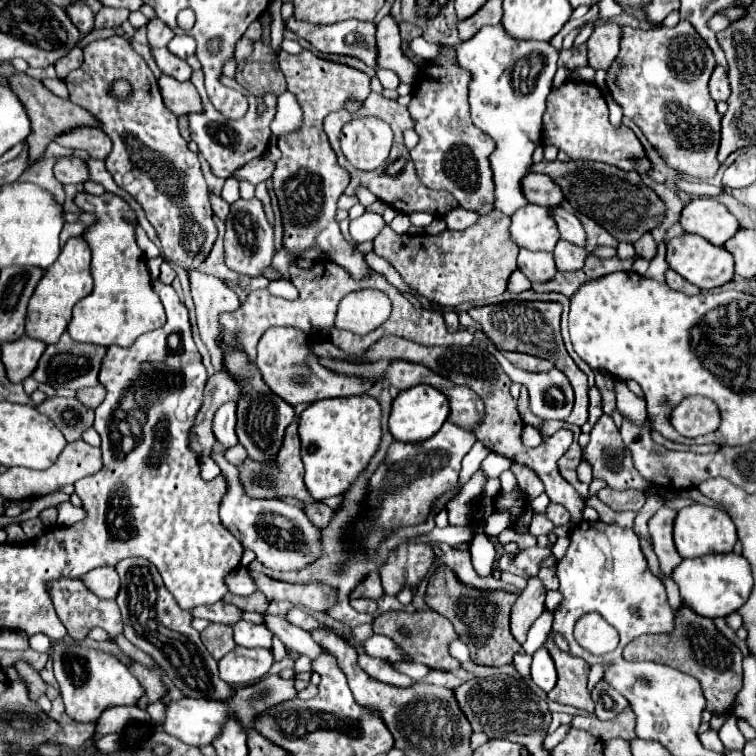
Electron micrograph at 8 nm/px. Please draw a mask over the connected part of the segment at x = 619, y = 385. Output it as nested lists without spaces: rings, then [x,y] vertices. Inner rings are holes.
[[[616,381],[616,399],[618,399],[618,411],[622,417],[628,417],[634,425],[644,425],[646,421],[646,401],[636,397],[624,381]]]

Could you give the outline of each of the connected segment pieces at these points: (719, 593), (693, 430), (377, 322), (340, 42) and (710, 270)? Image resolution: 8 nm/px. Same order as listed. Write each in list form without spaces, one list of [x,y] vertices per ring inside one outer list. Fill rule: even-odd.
[[[712,553],[696,559],[684,559],[674,571],[672,579],[680,589],[684,605],[702,617],[726,617],[742,607],[752,591],[750,565],[742,555],[734,553]]]
[[[694,395],[672,411],[672,425],[682,435],[706,435],[720,425],[720,413],[710,399]]]
[[[376,289],[348,293],[340,305],[334,325],[352,333],[366,335],[380,327],[390,315],[390,299]]]
[[[294,17],[286,23],[296,35],[308,39],[318,51],[322,53],[340,53],[340,55],[354,55],[362,59],[366,65],[376,65],[376,25],[374,23],[360,23],[356,19],[340,21],[334,25],[312,27],[310,23],[300,23]]]
[[[684,233],[666,243],[666,263],[670,269],[674,269],[678,275],[682,275],[686,281],[694,283],[702,291],[720,287],[720,285],[728,283],[734,275],[732,255],[728,251],[724,251],[724,247],[716,247],[716,245],[708,243],[706,239],[702,239],[700,235],[690,235],[690,233]]]

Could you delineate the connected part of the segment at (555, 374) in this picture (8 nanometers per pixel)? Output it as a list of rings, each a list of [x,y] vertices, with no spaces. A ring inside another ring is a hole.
[[[477,331],[475,338],[484,345],[512,382],[526,385],[530,393],[530,411],[540,419],[568,419],[572,405],[574,405],[574,393],[566,379],[566,375],[558,369],[552,369],[548,373],[526,373],[517,367],[510,365],[502,352],[496,349],[495,345],[485,336],[484,332]]]

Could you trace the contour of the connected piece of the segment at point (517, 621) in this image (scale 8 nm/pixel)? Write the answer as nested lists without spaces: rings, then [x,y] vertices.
[[[536,577],[528,579],[528,585],[524,591],[520,591],[516,603],[512,605],[512,617],[510,617],[510,631],[518,643],[526,641],[528,629],[532,623],[542,615],[544,611],[544,595],[546,589]]]

